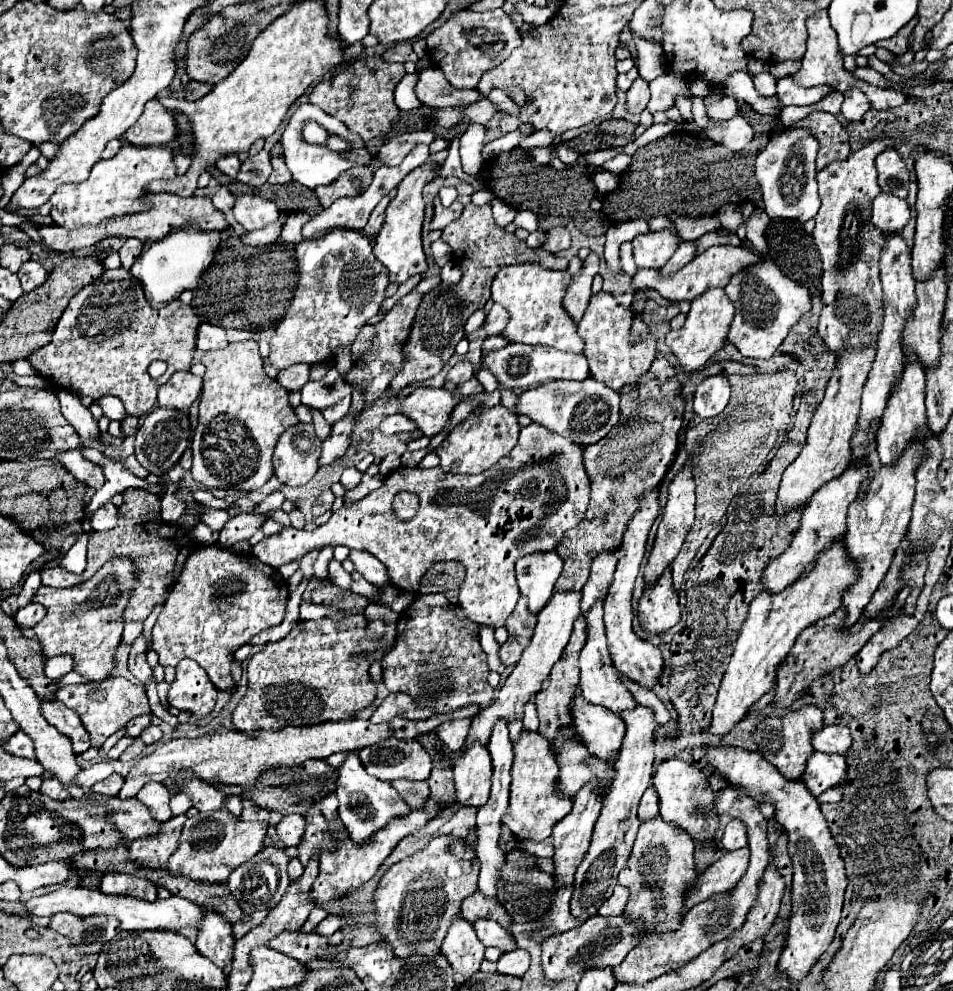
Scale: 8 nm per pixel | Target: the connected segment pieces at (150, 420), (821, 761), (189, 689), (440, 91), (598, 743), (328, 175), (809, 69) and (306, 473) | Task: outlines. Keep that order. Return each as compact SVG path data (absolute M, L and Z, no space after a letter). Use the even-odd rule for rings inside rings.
M157 406L143 422L143 426L137 432L135 438L135 458L155 476L165 474L167 470L171 470L181 454L187 450L191 440L191 424L189 424L189 414L187 412L179 412L179 410L165 410L161 406Z
M815 752L807 762L803 782L813 796L819 796L829 788L839 786L845 780L845 774L847 774L845 756Z
M181 660L177 666L177 678L169 690L169 704L201 720L213 710L215 698L217 688L209 682L205 670L193 660Z
M425 68L419 72L419 82L415 86L417 98L421 104L431 108L447 108L447 106L469 106L481 98L477 90L457 90L453 88L439 68Z
M577 694L573 698L571 718L575 722L577 736L585 746L589 746L589 754L605 760L617 754L625 734L625 722L617 714L601 706L593 706Z
M303 104L303 106L297 108L297 112L291 116L291 120L289 120L287 126L285 126L281 144L283 144L283 150L285 150L285 152L283 152L283 154L285 154L285 162L287 162L289 172L293 174L293 180L299 182L299 184L303 184L303 186L307 186L307 188L329 186L331 182L335 182L335 178L339 178L341 172L345 172L345 170L349 170L349 168L353 168L353 166L369 166L369 164L377 158L375 154L371 154L371 152L365 150L367 144L361 142L361 138L357 138L357 134L349 132L347 126L345 126L341 120L337 120L337 118L333 118L333 116L329 116L329 114L325 114L321 108L317 108L317 106L313 106L313 104ZM309 120L321 124L321 126L327 130L329 136L345 138L345 140L353 146L353 152L347 156L347 154L341 154L341 152L333 152L333 150L329 150L327 146L307 144L307 142L301 138L301 130L303 130L305 122L309 122Z
M819 10L807 18L807 32L809 32L809 38L807 38L807 52L803 56L803 66L795 74L791 74L791 78L803 88L811 88L817 84L829 84L841 92L849 90L851 78L847 78L847 70L843 68L843 56L839 54L837 32L833 30L829 22L827 10Z
M297 424L289 428L277 442L273 466L279 482L287 486L307 484L319 470L321 440L313 424Z

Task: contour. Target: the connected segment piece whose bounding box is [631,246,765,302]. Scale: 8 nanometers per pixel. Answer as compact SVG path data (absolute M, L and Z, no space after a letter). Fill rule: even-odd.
M713 246L709 250L705 250L703 254L699 254L697 258L693 258L687 266L683 266L681 270L673 272L673 274L667 274L667 276L661 276L659 270L645 270L645 268L639 268L637 274L631 278L631 288L633 290L657 290L665 300L671 300L671 302L679 302L679 300L695 300L699 294L703 294L705 290L709 288L717 288L717 286L727 286L731 276L737 274L737 270L741 268L747 268L747 266L753 266L755 262L763 262L765 256L763 254L757 254L757 252L751 252L743 246Z

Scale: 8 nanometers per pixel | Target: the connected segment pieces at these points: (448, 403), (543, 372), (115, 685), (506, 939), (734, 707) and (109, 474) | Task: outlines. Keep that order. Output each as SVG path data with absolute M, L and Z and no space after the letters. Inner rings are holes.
M471 378L449 392L445 388L417 388L403 400L403 414L409 416L425 436L435 436L443 430L453 408L471 396L481 394L485 388L477 378Z
M509 344L501 350L493 350L483 360L489 370L495 374L497 382L505 388L527 388L539 382L551 382L551 380L585 380L589 378L589 366L587 358L583 354L569 354L561 350L553 350L547 346L529 346L529 344Z
M107 678L103 682L69 684L69 686L63 686L57 690L57 698L79 714L83 726L87 728L87 732L91 736L93 746L103 744L111 734L115 734L119 728L127 726L127 722L131 722L133 718L151 712L145 690L141 690L141 686L137 686L125 678Z
M481 918L481 920L473 922L473 928L475 928L479 940L481 940L485 946L495 946L495 948L499 948L499 950L503 950L503 952L517 948L515 938L509 936L509 934L505 932L505 928L499 926L499 924L493 922L493 920Z
M839 540L829 550L819 554L817 566L805 578L801 578L799 582L795 582L793 586L785 588L779 594L769 594L763 590L751 602L747 620L743 622L735 652L731 656L729 668L723 676L723 682L717 694L717 704L713 708L713 720L709 726L711 734L715 736L729 734L731 728L743 720L747 710L773 688L777 666L789 654L801 630L833 614L833 610L841 606L843 592L855 582L855 578L857 578L857 572L853 570L853 564L847 558L845 548Z
M83 446L83 448L81 448L81 454L83 454L85 458L89 458L93 464L101 466L101 468L103 468L103 474L105 474L105 484L103 484L103 488L95 492L95 496L91 498L91 502L89 502L89 506L87 506L87 518L83 520L83 530L85 530L85 532L91 532L89 516L91 516L99 506L107 504L113 494L119 494L119 492L123 492L123 490L127 490L127 488L131 488L131 486L133 486L133 488L149 490L149 492L153 492L153 494L163 494L163 488L161 488L159 484L149 484L149 482L137 478L135 474L127 472L121 462L109 460L103 452L99 452L99 450L95 450L95 448Z

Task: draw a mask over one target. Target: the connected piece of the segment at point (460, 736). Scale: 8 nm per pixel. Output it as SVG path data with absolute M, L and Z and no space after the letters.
M465 718L465 720L451 720L451 722L445 722L445 724L437 726L435 732L437 732L439 740L445 742L445 748L449 752L455 752L455 750L459 750L465 744L469 726L471 726L469 718Z

